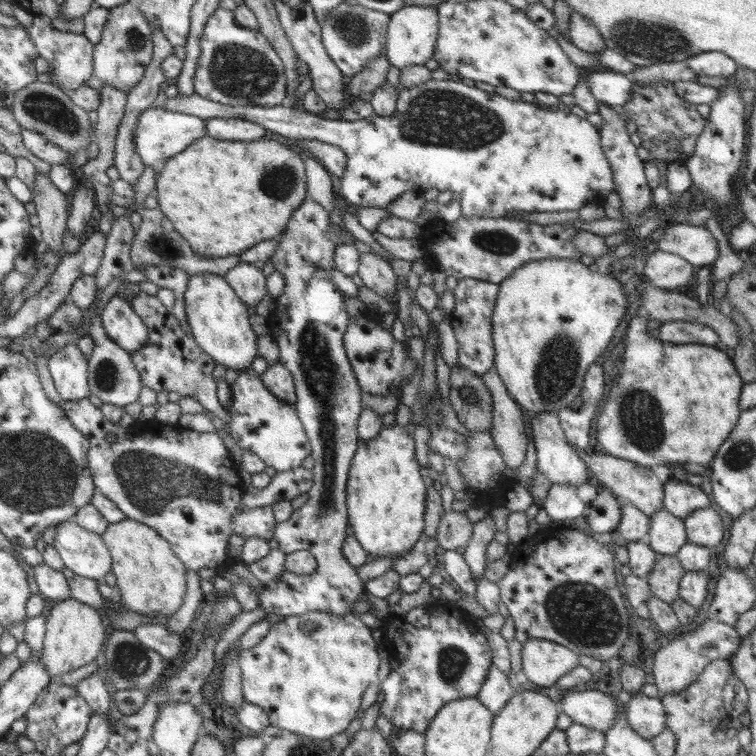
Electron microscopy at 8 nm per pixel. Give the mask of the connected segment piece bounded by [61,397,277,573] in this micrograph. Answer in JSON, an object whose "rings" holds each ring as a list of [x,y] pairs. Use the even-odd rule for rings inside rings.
{"rings":[[[88,397],[77,401],[65,401],[61,405],[66,418],[70,420],[70,423],[78,432],[82,433],[82,436],[88,440],[90,444],[88,450],[88,470],[92,476],[93,484],[95,489],[97,489],[100,494],[104,494],[104,497],[114,503],[124,514],[125,518],[135,520],[136,522],[141,522],[146,526],[150,526],[154,530],[158,531],[158,534],[162,535],[162,538],[166,539],[166,542],[170,543],[170,549],[174,552],[174,555],[182,562],[182,565],[186,570],[193,570],[194,572],[199,572],[204,568],[216,569],[224,568],[224,564],[227,565],[234,564],[235,561],[230,560],[229,556],[226,556],[226,550],[229,538],[233,534],[246,534],[246,536],[255,536],[258,538],[263,538],[264,540],[270,541],[275,536],[275,516],[273,515],[273,510],[271,505],[265,507],[256,507],[253,509],[243,509],[242,504],[242,494],[245,488],[241,476],[238,474],[238,466],[232,459],[229,450],[225,446],[225,442],[222,439],[222,435],[219,432],[216,433],[200,433],[195,431],[193,428],[184,428],[180,424],[166,425],[159,423],[158,421],[152,422],[152,424],[134,424],[134,426],[129,426],[128,428],[122,428],[115,422],[108,422],[101,412],[101,408],[92,405],[88,401]],[[108,435],[114,435],[116,438],[115,444],[110,444],[107,440]]]}

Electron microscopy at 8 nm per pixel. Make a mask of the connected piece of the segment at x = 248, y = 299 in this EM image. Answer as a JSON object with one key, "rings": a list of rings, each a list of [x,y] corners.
{"rings":[[[239,262],[223,278],[247,307],[256,306],[267,295],[267,276],[254,263]]]}

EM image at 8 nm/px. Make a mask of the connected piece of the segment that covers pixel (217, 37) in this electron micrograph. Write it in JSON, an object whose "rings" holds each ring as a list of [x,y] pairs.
{"rings":[[[219,7],[205,24],[200,37],[201,53],[194,73],[194,90],[196,94],[214,102],[230,106],[278,106],[286,102],[286,76],[281,58],[259,29],[240,26],[234,19],[232,11]]]}

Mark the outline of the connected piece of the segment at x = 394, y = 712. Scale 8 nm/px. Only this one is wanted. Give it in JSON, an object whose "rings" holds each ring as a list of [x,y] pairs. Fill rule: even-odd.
{"rings":[[[460,608],[432,614],[429,625],[424,628],[410,626],[405,621],[400,621],[400,626],[402,634],[398,634],[398,640],[386,640],[392,650],[392,658],[394,648],[398,648],[399,667],[384,672],[378,683],[380,691],[384,692],[379,716],[386,716],[394,731],[415,730],[424,734],[434,715],[446,703],[458,698],[477,698],[493,663],[493,656],[488,639],[473,620],[468,620],[466,636],[466,622]],[[440,640],[444,640],[444,646],[462,648],[442,648]]]}

